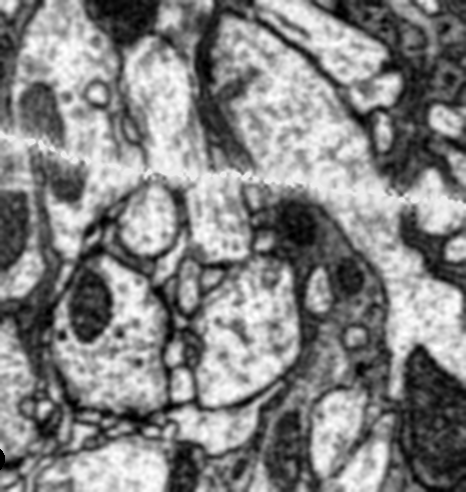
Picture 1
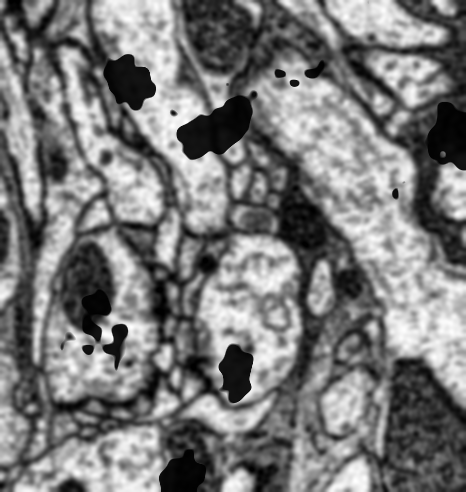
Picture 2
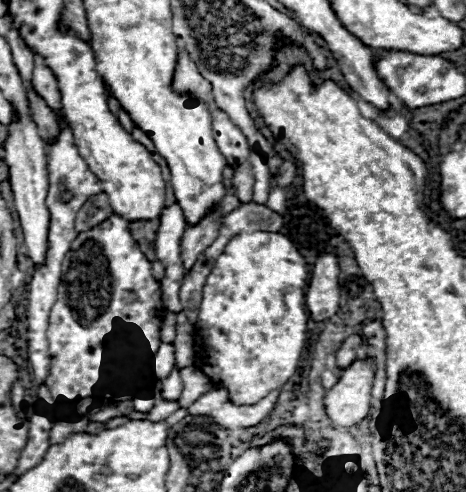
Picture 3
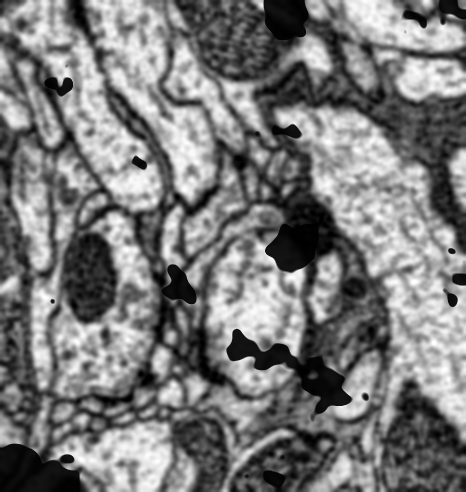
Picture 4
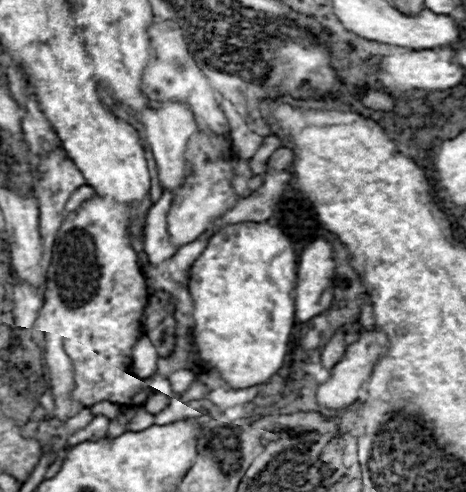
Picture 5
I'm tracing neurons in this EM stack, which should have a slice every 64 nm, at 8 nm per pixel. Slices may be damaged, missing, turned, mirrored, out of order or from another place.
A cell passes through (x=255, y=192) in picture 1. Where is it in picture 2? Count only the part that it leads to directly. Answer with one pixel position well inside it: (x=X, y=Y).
(x=257, y=196)

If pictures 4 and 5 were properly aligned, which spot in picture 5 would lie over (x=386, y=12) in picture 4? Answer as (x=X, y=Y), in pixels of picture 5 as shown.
(x=371, y=6)

